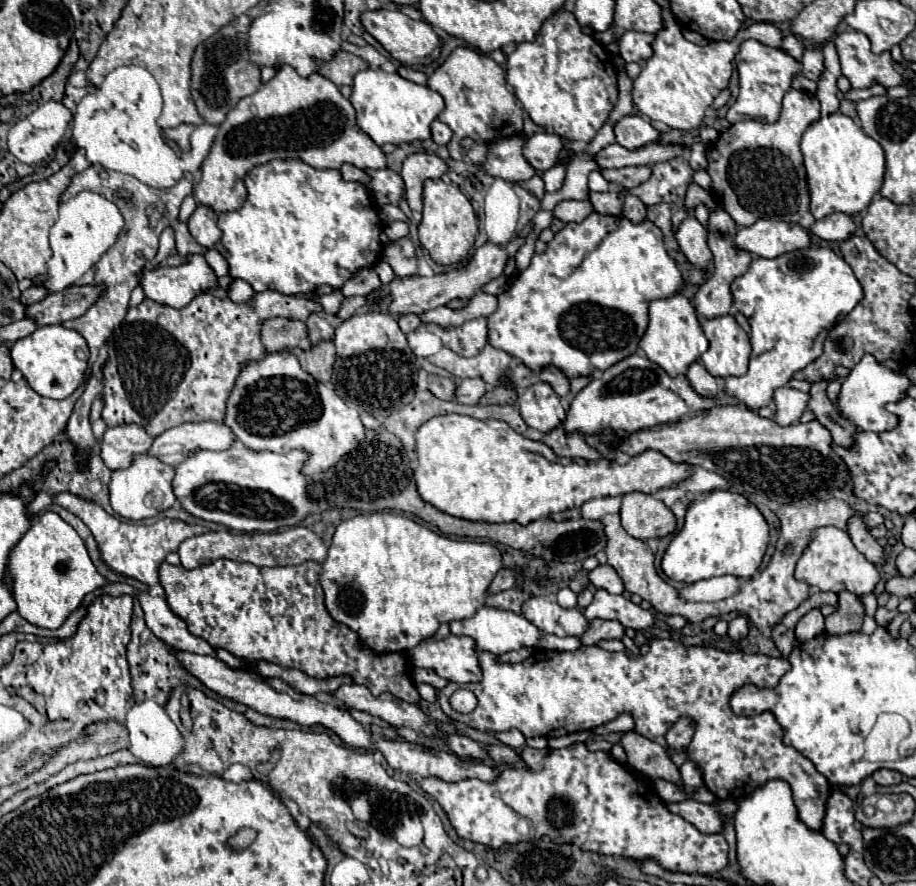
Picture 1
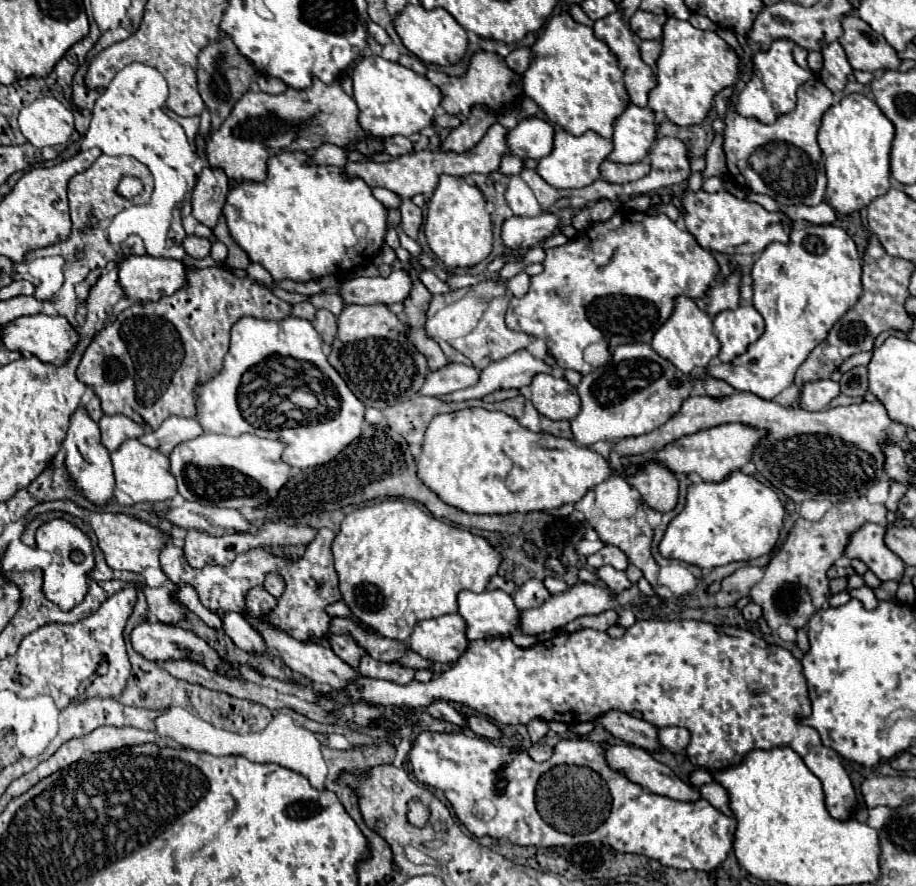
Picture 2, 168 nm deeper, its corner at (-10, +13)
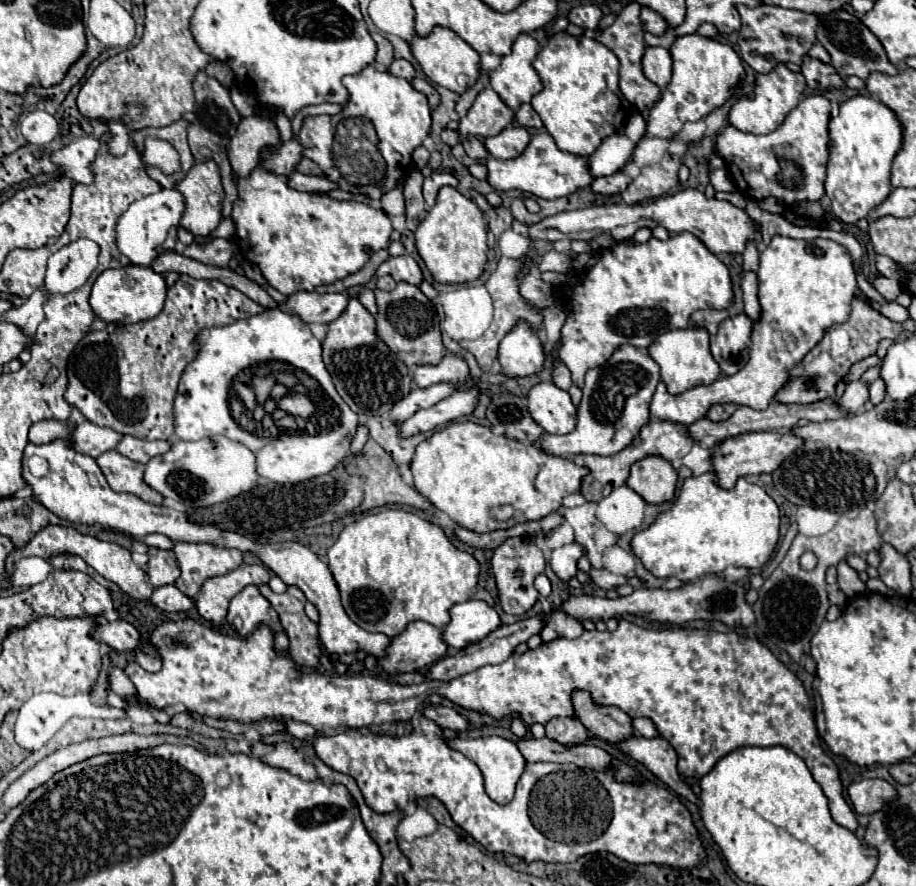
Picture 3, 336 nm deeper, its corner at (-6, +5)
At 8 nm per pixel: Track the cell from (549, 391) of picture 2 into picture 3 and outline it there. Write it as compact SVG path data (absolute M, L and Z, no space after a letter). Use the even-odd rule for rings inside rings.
M537 383L527 395L527 409L547 433L567 435L575 429L577 409L569 393L553 383Z

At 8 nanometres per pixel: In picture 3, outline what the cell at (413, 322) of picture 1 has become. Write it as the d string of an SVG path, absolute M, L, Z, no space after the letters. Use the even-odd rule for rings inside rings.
M365 287L361 293L359 293L359 297L357 297L361 303L363 303L363 307L369 311L369 313L377 313L377 305L375 305L375 295L373 295L373 291L369 289L369 287Z

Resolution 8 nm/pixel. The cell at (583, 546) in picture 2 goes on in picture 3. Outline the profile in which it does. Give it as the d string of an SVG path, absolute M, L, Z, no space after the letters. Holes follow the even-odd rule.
M571 543L571 545L563 545L559 549L555 549L551 553L549 565L555 571L555 575L563 581L569 581L571 577L575 577L577 573L577 561L579 557L583 557L583 549L579 549L579 545Z

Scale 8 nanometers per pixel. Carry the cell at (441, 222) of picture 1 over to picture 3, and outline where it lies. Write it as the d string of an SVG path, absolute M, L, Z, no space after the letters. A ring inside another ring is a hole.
M443 187L437 195L435 207L427 213L415 231L415 245L425 267L437 283L471 283L481 277L487 263L487 223L471 199L463 197L453 187Z

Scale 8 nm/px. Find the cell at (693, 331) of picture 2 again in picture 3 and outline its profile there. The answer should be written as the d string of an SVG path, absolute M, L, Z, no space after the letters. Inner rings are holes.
M675 329L659 335L655 343L649 347L649 355L661 369L661 379L667 385L667 391L671 395L681 395L687 389L693 389L697 385L709 385L713 383L721 371L715 359L709 351L709 333L705 329Z

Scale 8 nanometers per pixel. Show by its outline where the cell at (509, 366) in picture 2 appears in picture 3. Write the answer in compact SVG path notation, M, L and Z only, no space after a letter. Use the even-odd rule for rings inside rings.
M477 387L465 389L465 391L455 391L451 397L435 403L429 409L419 409L419 413L415 413L413 417L409 417L401 427L399 427L399 437L407 439L419 433L427 433L433 431L437 427L447 425L449 421L455 421L463 415L471 415L475 405L477 405L477 397L479 397Z

